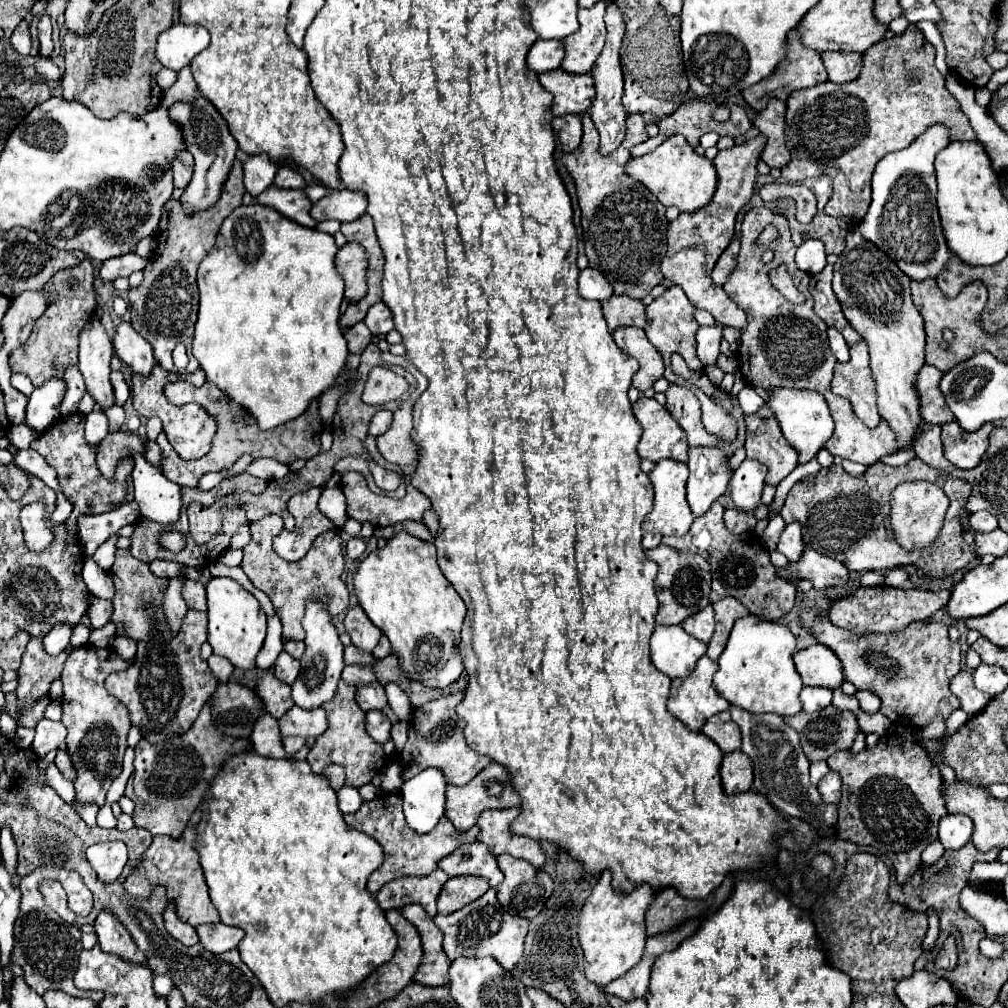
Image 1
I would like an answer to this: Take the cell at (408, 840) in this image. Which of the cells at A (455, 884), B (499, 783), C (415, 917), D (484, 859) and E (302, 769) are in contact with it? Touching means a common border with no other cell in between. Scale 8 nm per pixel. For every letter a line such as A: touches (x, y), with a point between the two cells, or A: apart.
A: apart
B: touches (454, 825)
C: apart
D: touches (453, 850)
E: touches (376, 842)

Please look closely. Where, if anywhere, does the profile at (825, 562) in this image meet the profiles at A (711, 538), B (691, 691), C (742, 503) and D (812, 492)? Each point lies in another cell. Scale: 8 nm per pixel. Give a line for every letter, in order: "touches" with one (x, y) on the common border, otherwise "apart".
A: touches (781, 576)
B: apart
C: apart
D: touches (829, 556)

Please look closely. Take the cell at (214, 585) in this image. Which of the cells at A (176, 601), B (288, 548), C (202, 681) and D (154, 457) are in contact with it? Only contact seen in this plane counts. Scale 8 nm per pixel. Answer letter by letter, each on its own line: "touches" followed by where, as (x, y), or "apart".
A: apart
B: apart
C: touches (207, 625)
D: apart

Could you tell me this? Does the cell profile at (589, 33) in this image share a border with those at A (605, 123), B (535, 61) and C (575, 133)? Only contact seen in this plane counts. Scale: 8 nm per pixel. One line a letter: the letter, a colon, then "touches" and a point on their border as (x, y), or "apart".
A: touches (605, 36)
B: touches (564, 53)
C: apart

